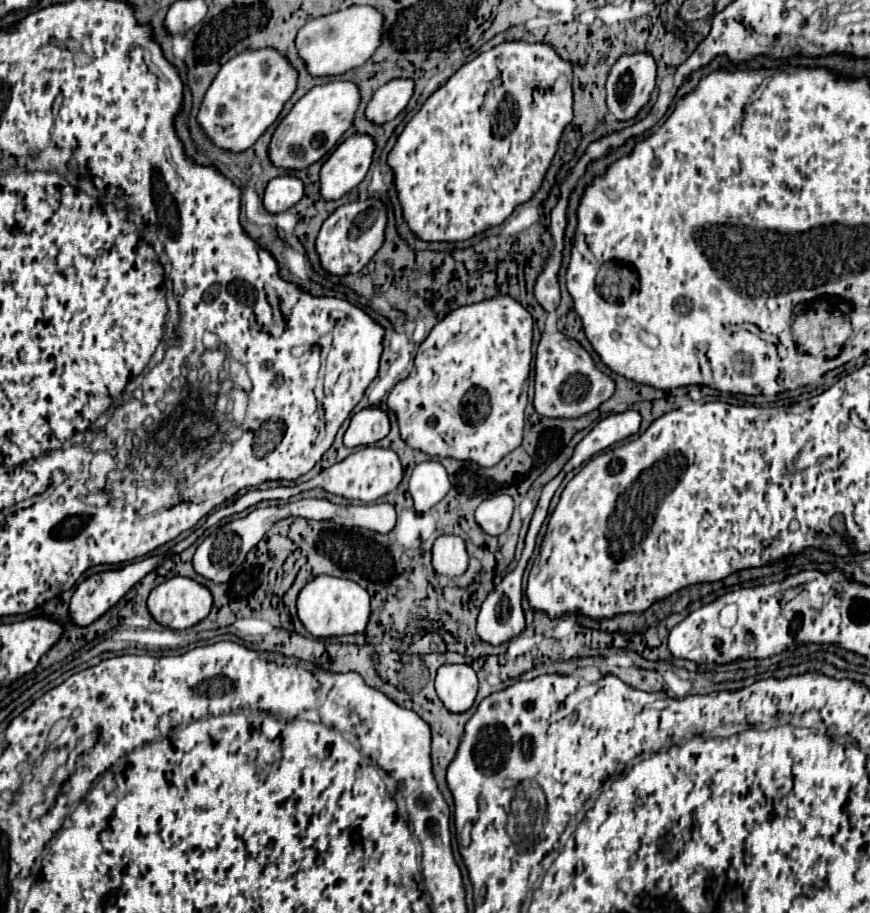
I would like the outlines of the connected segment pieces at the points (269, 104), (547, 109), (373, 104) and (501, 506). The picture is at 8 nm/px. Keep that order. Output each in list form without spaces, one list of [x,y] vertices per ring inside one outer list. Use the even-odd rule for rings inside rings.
[[[272,48],[242,52],[228,60],[212,80],[204,94],[196,122],[218,148],[244,152],[266,132],[270,124],[276,122],[286,100],[296,90],[296,76],[298,74],[288,60]]]
[[[502,42],[492,50],[478,54],[474,60],[466,62],[458,72],[454,72],[446,84],[442,84],[410,118],[402,134],[396,138],[394,148],[388,154],[388,166],[394,174],[394,186],[402,206],[402,216],[410,230],[424,242],[464,242],[472,236],[486,232],[492,226],[502,224],[518,204],[528,202],[542,186],[542,180],[558,152],[558,142],[564,128],[572,122],[572,64],[562,60],[548,44],[528,44],[528,42]]]
[[[390,80],[382,88],[374,92],[370,104],[366,106],[366,118],[372,124],[386,124],[394,120],[408,104],[412,96],[414,84],[412,80]]]
[[[506,494],[492,496],[476,508],[476,522],[486,534],[500,536],[508,528],[512,510],[514,510],[514,500],[510,496]]]

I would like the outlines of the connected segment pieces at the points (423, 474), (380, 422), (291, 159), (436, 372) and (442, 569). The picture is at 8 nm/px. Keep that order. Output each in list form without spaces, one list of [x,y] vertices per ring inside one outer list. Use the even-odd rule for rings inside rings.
[[[436,460],[418,464],[410,476],[410,494],[414,498],[416,512],[428,512],[450,490],[450,480],[444,466]]]
[[[364,408],[352,416],[350,426],[344,434],[344,446],[346,448],[372,446],[378,440],[382,440],[388,432],[390,432],[388,414],[382,412],[380,408]]]
[[[338,80],[324,86],[314,86],[276,126],[268,144],[268,158],[272,166],[284,170],[302,170],[324,158],[336,146],[340,136],[352,126],[358,102],[360,92],[352,82]]]
[[[510,296],[450,312],[420,344],[414,374],[398,382],[388,396],[400,438],[428,456],[496,466],[522,444],[532,342],[533,318]]]
[[[440,536],[432,548],[432,566],[436,574],[460,576],[468,568],[468,554],[464,540],[458,536]]]

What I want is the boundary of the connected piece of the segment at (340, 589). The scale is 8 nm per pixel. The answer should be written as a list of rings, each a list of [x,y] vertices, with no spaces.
[[[318,576],[308,582],[298,596],[298,618],[314,638],[362,634],[370,618],[370,594],[352,580]]]

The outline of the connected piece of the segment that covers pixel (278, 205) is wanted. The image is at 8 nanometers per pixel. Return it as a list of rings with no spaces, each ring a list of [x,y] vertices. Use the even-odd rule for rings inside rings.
[[[278,176],[268,182],[262,204],[266,212],[278,214],[292,208],[304,196],[304,186],[294,176]]]

